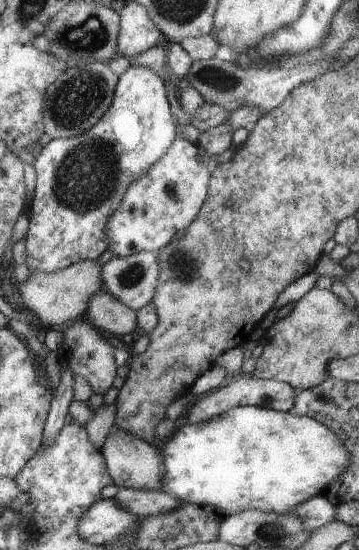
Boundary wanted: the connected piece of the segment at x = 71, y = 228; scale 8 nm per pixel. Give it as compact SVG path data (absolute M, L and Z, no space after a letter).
M130 66L127 71L119 76L118 85L115 86L114 99L111 107L106 111L102 118L95 123L94 127L88 129L83 134L70 136L67 138L54 138L46 144L40 154L35 159L34 168L37 175L36 187L34 197L31 203L31 210L29 211L29 229L25 236L25 250L26 250L26 265L32 272L46 272L54 273L82 260L96 260L109 247L109 239L107 238L107 223L111 215L115 213L120 203L122 203L125 192L131 183L134 183L143 173L149 170L163 155L168 153L171 149L172 143L177 138L176 119L172 112L170 112L170 103L166 97L166 87L164 87L164 79L152 71L150 68L140 66Z

